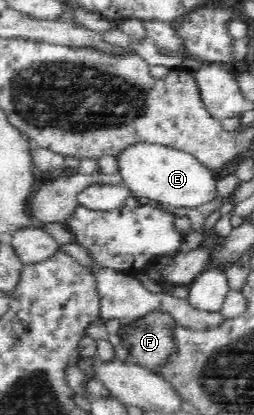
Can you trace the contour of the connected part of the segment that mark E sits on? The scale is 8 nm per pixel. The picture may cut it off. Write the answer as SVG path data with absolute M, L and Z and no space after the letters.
M138 143L126 148L116 158L120 167L120 176L123 178L122 184L138 198L149 198L160 205L200 208L202 204L210 204L216 196L218 197L217 174L187 152L156 143Z

